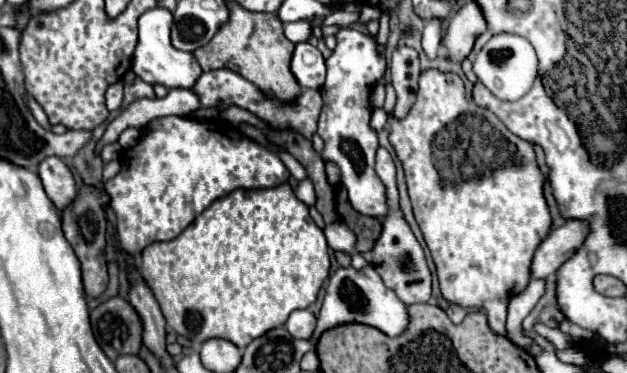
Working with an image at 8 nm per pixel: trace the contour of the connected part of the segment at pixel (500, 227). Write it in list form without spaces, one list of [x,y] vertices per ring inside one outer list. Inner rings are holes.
[[[436,69],[422,71],[412,109],[404,119],[396,119],[390,113],[388,127],[388,139],[404,167],[414,217],[436,263],[444,299],[464,309],[484,309],[492,331],[505,336],[508,301],[512,293],[520,293],[520,289],[528,287],[532,253],[536,253],[536,245],[540,245],[552,229],[552,217],[544,197],[544,175],[538,169],[534,147],[510,133],[494,113],[468,101],[458,75]]]

